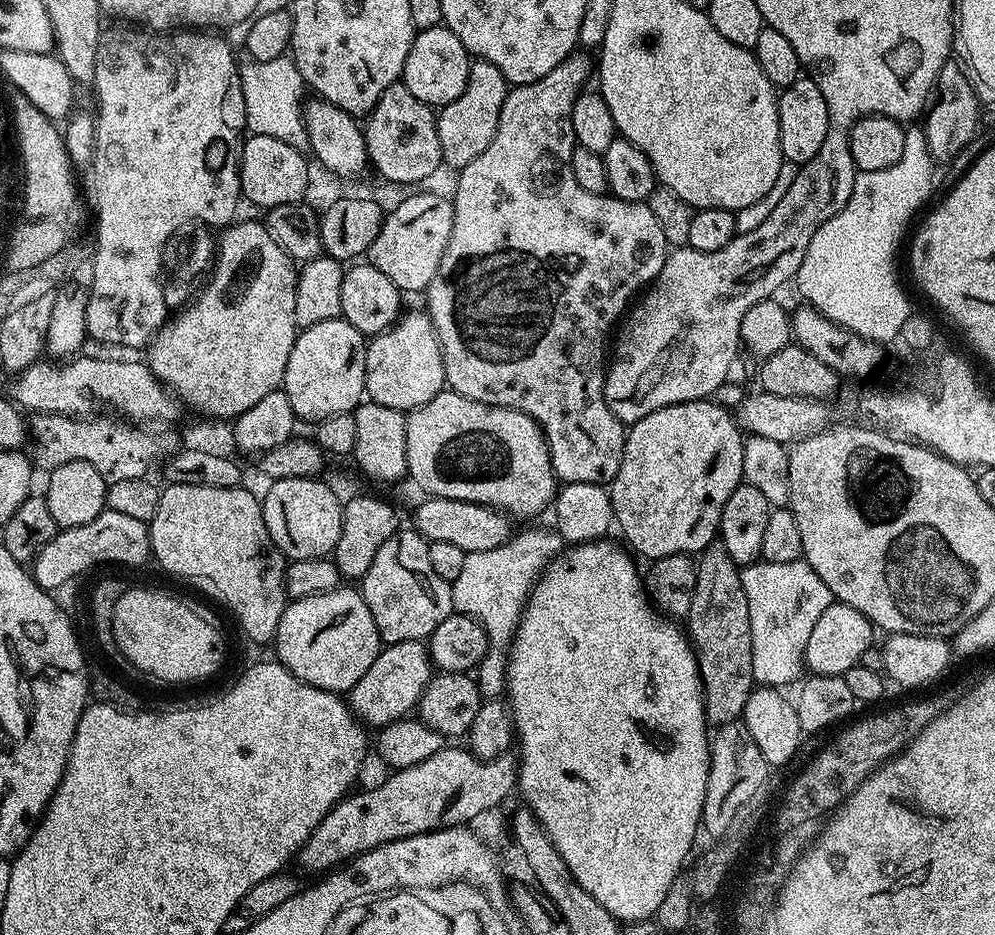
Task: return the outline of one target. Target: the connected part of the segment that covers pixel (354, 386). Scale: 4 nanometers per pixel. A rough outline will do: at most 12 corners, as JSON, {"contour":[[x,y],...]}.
{"contour":[[343,318],[303,329],[282,390],[297,421],[355,412],[366,337]]}

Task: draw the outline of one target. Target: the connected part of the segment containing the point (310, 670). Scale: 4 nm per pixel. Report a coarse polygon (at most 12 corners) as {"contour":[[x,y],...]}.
{"contour":[[341,586],[288,603],[275,659],[310,686],[351,692],[378,626]]}

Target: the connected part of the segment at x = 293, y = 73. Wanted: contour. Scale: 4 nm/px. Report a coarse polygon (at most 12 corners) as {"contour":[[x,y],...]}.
{"contour":[[295,60],[240,68],[251,135],[308,148]]}

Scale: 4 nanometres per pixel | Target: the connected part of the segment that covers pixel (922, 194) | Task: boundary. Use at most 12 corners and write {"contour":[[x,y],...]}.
{"contour":[[921,129],[902,158],[857,171],[818,226],[794,285],[864,340],[903,333],[896,273],[912,215],[932,196]]}

